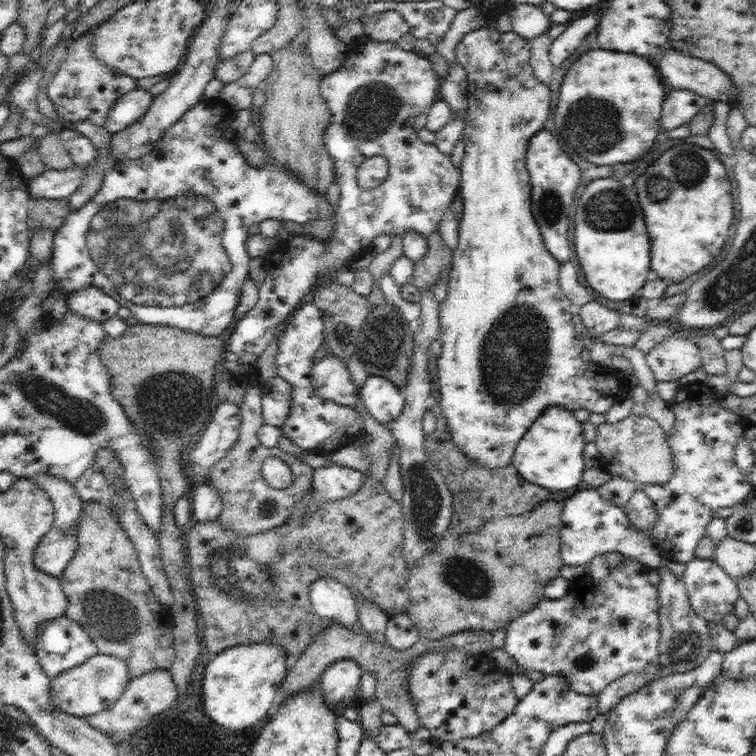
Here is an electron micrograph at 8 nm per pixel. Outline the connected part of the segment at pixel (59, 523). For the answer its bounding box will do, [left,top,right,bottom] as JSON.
[31,474,83,530]

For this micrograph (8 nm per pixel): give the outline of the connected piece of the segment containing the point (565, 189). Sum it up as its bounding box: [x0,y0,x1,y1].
[525,130,580,262]

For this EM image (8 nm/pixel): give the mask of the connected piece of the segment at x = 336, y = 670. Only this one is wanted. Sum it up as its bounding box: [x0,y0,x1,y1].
[316,660,363,707]

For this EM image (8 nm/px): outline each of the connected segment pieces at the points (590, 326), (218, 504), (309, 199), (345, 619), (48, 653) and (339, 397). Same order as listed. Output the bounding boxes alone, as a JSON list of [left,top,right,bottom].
[[577,299,620,338],[189,482,222,522],[52,96,335,337],[310,576,361,632],[36,614,97,680],[312,353,359,407]]

